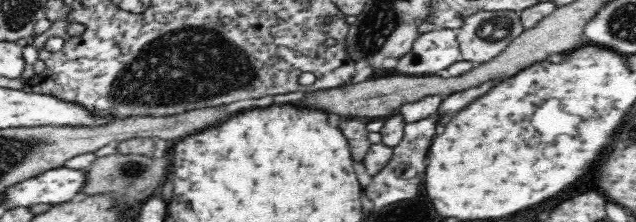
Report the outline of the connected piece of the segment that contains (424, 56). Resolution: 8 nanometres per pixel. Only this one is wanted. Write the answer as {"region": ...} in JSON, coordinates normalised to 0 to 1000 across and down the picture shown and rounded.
{"region":[[[697,126],[662,149],[618,315],[627,338],[687,333],[706,306],[708,288],[726,270],[719,135]]]}

